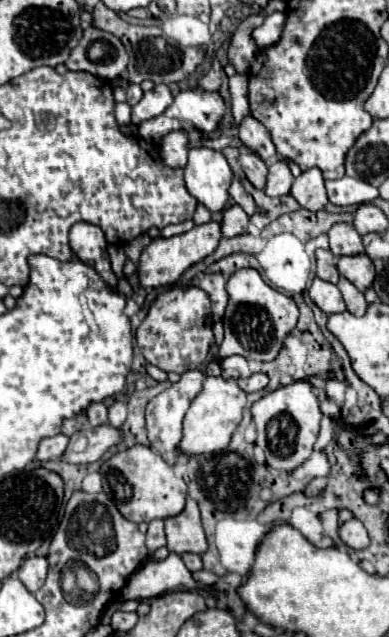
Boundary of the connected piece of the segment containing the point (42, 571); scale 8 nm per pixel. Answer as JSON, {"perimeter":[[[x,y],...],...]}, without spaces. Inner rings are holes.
{"perimeter":[[[27,557],[23,561],[23,565],[17,569],[17,575],[19,575],[21,583],[31,593],[35,593],[45,583],[45,577],[47,577],[47,559],[45,557]]]}

